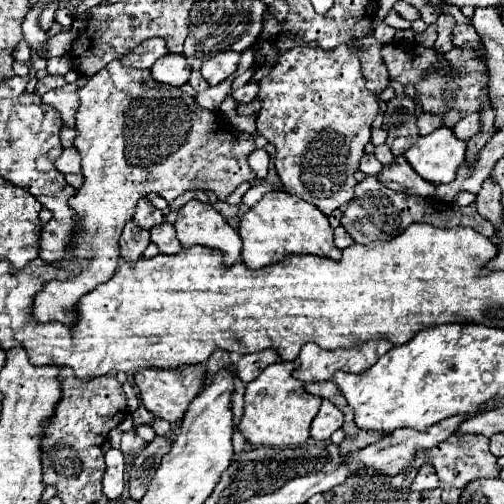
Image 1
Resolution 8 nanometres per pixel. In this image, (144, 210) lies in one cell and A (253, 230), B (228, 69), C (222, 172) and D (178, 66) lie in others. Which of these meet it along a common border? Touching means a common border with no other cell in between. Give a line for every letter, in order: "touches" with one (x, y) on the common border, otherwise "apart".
A: apart
B: apart
C: touches (135, 207)
D: apart

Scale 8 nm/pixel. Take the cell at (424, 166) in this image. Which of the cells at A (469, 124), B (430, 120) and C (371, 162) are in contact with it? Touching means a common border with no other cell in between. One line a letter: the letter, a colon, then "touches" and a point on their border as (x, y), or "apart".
A: touches (457, 137)
B: touches (432, 131)
C: apart

